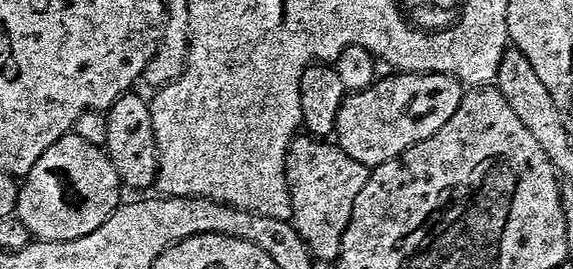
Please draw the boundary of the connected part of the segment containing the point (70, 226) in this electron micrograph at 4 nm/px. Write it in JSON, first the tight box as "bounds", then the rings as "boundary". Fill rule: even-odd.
{"bounds":[16,133,122,239],"boundary":[[[74,133],[58,137],[38,161],[23,176],[18,193],[18,205],[16,206],[16,218],[30,229],[30,233],[37,239],[73,239],[94,233],[102,221],[110,217],[112,210],[120,206],[122,202],[122,184],[114,165],[110,161],[107,151],[98,145],[90,145],[90,141],[82,141]]]}

